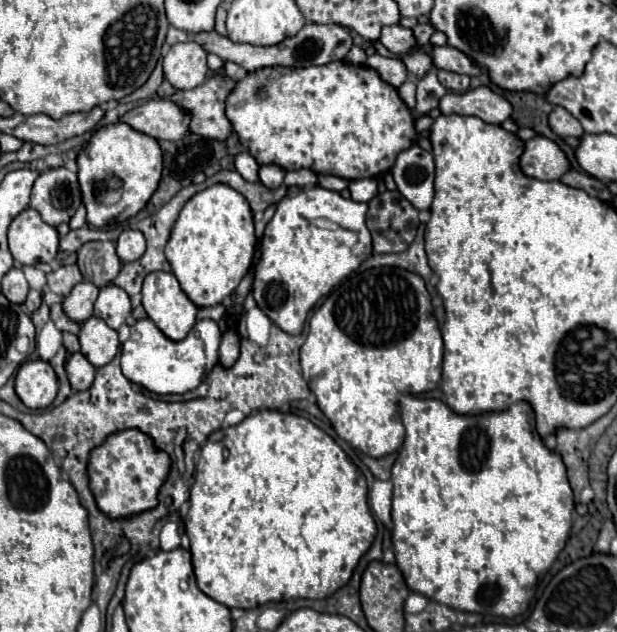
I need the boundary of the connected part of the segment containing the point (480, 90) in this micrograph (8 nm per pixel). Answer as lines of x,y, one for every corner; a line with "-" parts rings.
477,87
465,93
445,93
439,101
439,109
443,115
473,115
491,125
499,125
511,115
511,103
489,87

